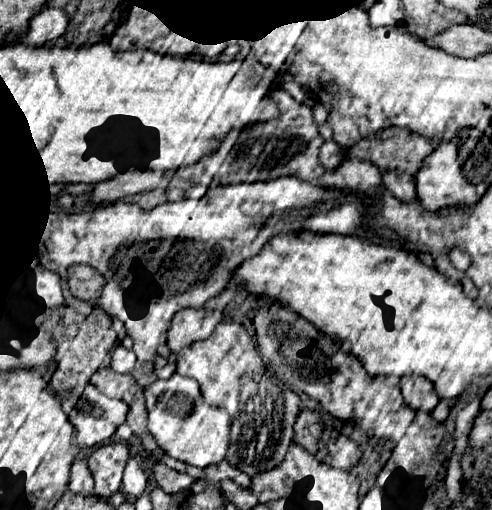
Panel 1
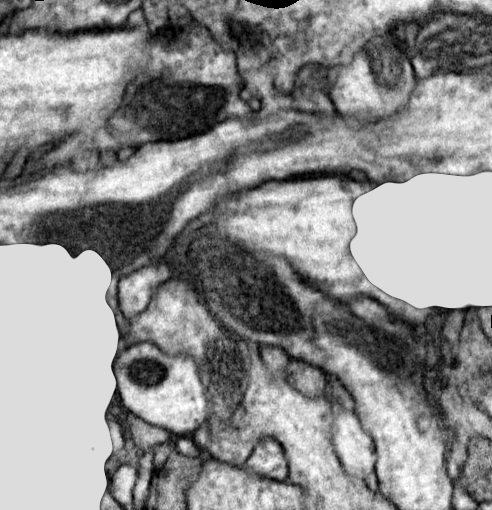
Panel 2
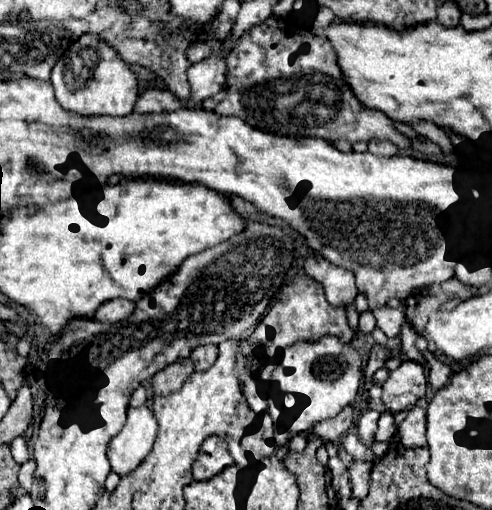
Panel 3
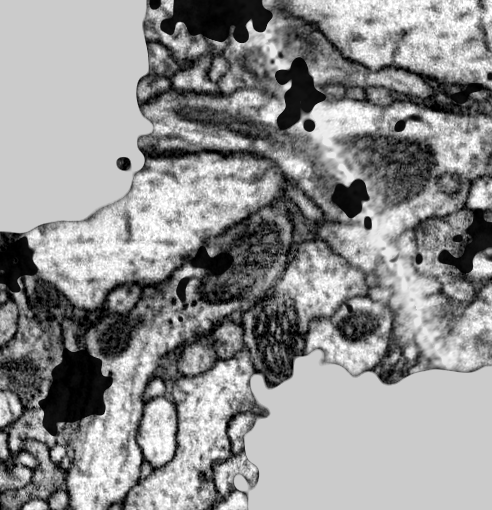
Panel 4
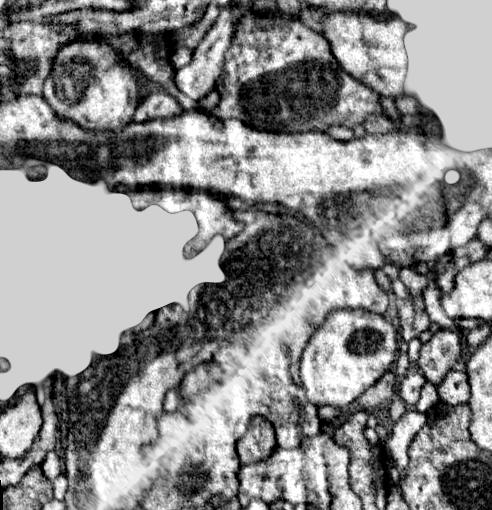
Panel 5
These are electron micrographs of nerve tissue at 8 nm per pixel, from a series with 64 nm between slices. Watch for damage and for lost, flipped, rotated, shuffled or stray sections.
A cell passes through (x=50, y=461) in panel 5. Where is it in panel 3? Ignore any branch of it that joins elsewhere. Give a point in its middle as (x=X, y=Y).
(x=20, y=451)

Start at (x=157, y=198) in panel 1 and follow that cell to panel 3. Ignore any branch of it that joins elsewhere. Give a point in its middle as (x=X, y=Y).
(x=384, y=149)

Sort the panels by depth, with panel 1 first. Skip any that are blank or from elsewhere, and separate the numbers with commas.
1, 4, 2, 3, 5

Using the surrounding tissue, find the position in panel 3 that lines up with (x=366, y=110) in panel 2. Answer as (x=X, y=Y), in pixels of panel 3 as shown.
(x=99, y=116)

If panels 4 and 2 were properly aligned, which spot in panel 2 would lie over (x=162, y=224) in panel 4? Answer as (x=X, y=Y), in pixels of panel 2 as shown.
(x=325, y=245)

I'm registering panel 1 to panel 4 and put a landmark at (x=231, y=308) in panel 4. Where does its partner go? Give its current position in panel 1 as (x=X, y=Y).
(x=305, y=392)

